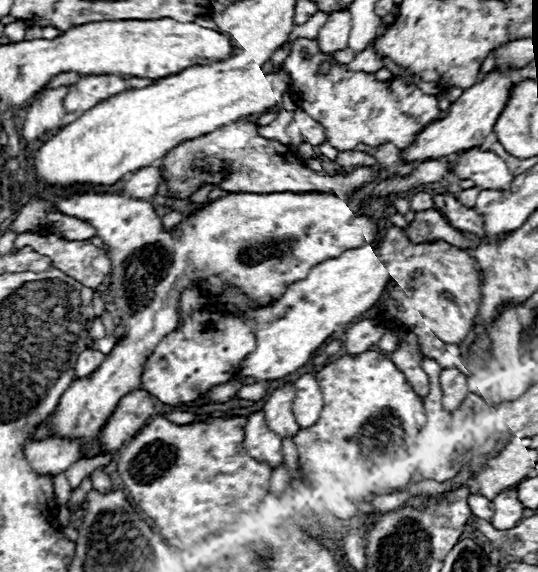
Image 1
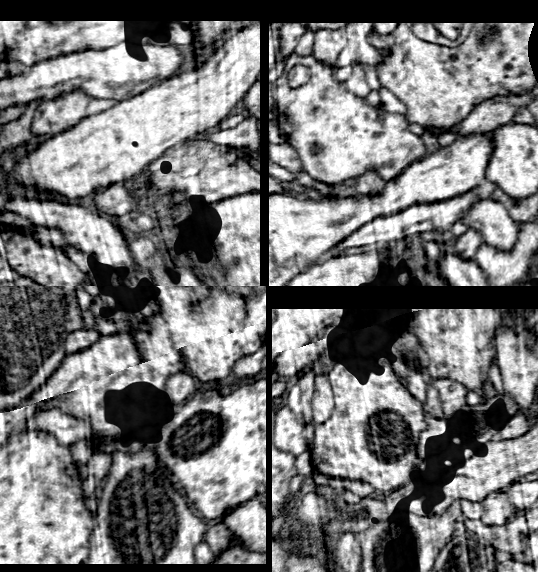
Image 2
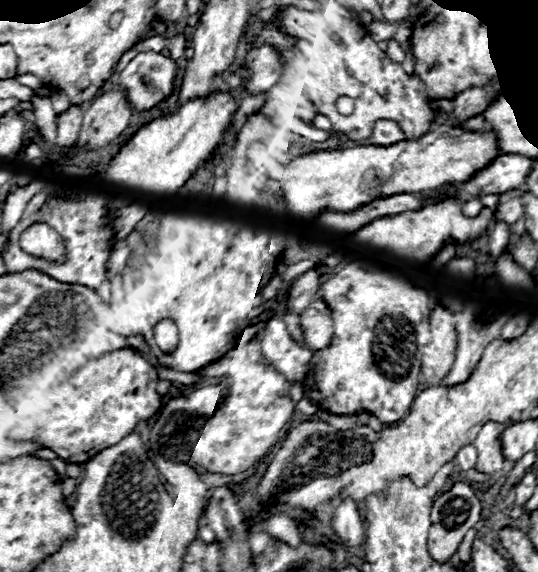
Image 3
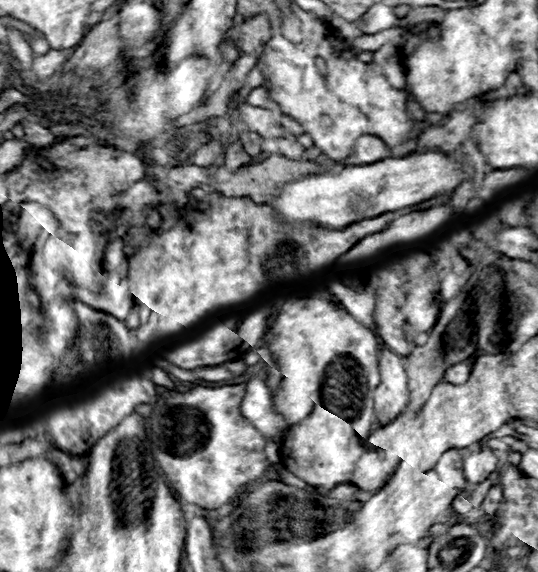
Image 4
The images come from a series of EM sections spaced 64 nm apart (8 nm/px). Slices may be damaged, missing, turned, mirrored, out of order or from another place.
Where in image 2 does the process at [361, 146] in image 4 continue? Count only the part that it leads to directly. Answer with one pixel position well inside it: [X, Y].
[370, 183]

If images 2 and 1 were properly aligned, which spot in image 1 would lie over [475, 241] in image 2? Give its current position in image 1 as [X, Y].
[477, 192]

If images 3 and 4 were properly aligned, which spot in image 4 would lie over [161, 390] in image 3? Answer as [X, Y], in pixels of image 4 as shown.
[156, 379]

